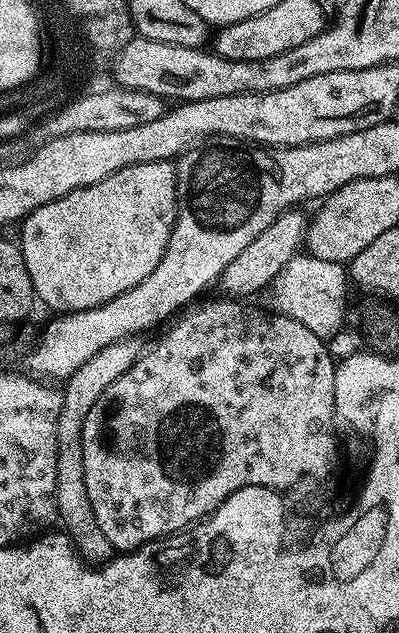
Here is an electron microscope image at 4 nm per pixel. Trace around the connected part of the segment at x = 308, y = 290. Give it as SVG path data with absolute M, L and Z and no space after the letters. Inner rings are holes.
M298 253L273 278L267 294L273 298L272 306L280 314L299 321L299 325L307 325L315 337L328 341L346 326L345 294L349 291L348 286L347 271L342 264L323 261L308 253Z

